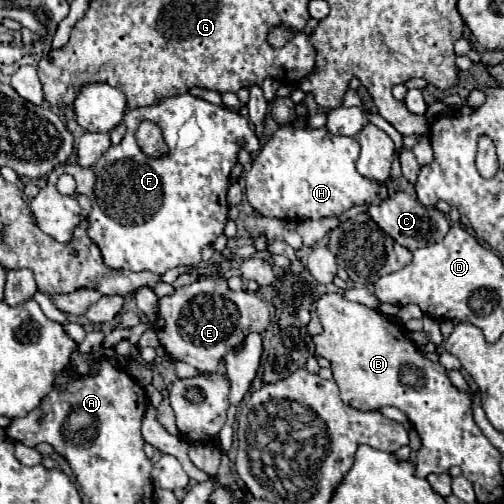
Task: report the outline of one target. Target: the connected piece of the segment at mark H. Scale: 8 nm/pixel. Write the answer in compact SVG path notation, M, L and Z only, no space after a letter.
M295 104L297 120L281 126L271 140L261 146L259 154L253 158L249 172L245 174L247 182L247 200L253 206L255 212L269 218L281 218L281 220L307 220L307 218L339 218L343 212L347 212L353 206L369 204L377 196L379 184L361 176L355 168L357 156L359 156L359 142L351 136L335 136L327 128L311 128L307 124L307 106Z

